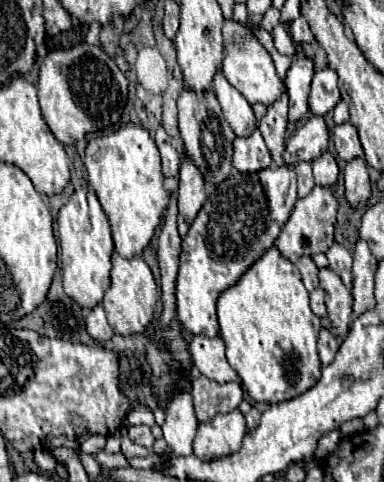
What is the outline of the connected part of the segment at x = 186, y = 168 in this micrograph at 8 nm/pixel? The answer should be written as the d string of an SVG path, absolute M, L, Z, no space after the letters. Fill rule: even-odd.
M184 159L180 167L180 187L178 187L178 233L180 237L186 235L192 221L196 219L206 195L204 195L204 181L200 171L192 167L190 159Z

